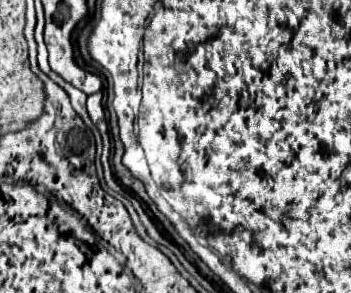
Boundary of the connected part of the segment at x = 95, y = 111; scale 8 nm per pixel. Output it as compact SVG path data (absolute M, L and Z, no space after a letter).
M102 93L88 95L86 99L86 109L90 119L104 119L104 107L102 107Z

